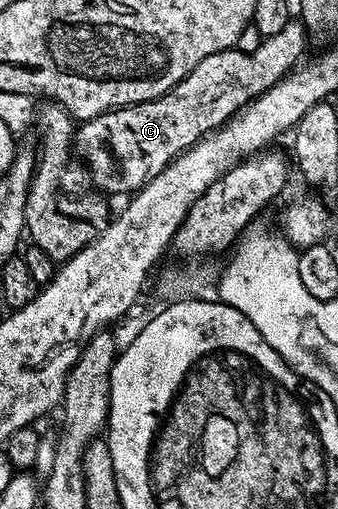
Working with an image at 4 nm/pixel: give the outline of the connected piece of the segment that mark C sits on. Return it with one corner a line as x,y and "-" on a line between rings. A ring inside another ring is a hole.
292,22
272,36
264,36
253,53
242,53
237,47
227,48
224,52
209,54
190,74
177,86
170,88
166,94
156,100
146,100
143,104
131,104
128,108
112,108
91,120
82,121
78,125
73,141
73,152
85,165
89,179
98,191
104,194
111,192
127,192
134,194
146,186
165,170
168,163
178,158
187,148
191,148
200,139
222,127
263,92
269,91
273,85
286,76
302,61
303,47
308,37
302,23
-
111,164
119,171
119,176
111,176

